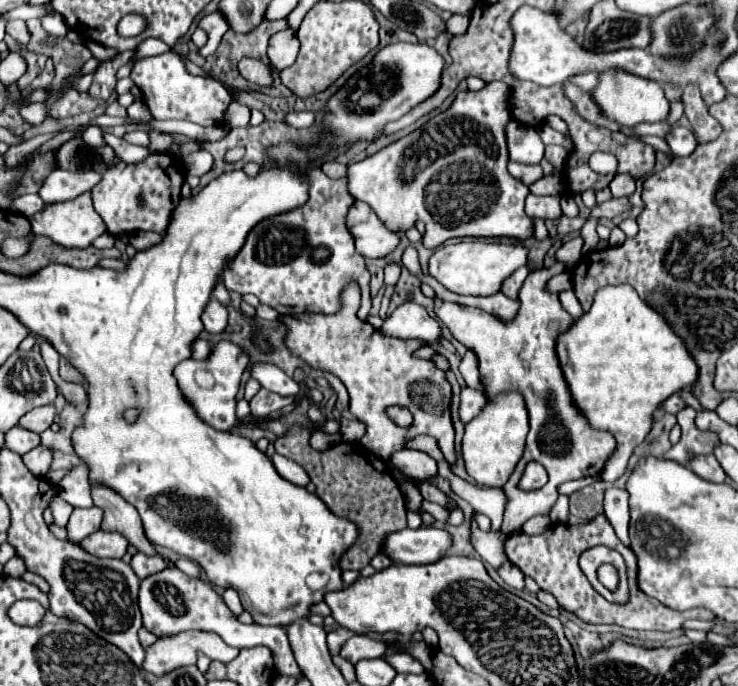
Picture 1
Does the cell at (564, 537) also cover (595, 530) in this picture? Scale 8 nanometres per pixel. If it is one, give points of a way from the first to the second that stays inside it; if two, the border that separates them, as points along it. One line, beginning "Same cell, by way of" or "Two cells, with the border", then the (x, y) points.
Same cell, by way of (576, 534)

